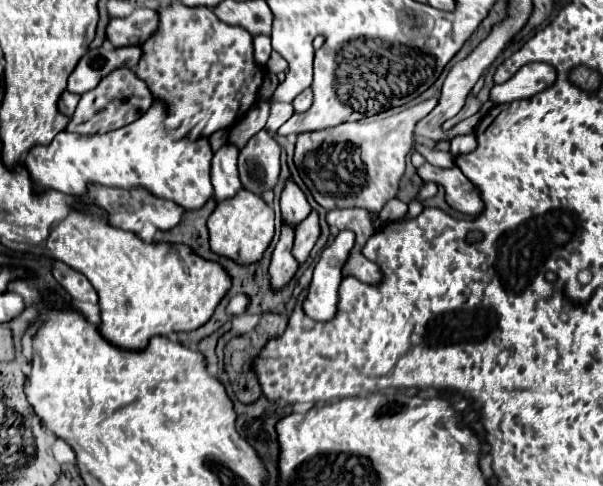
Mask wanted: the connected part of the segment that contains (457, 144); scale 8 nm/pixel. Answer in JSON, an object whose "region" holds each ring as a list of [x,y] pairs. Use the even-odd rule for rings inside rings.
{"region":[[[465,134],[465,136],[457,136],[451,140],[451,154],[459,156],[465,152],[471,152],[477,146],[477,140],[473,134]]]}

